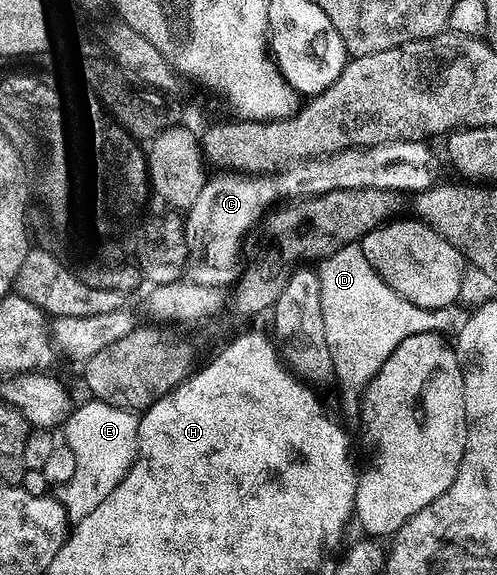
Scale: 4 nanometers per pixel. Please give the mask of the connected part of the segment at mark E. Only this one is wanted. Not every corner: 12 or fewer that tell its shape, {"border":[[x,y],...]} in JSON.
{"border":[[89,398],[62,427],[75,468],[58,498],[72,521],[126,477],[140,420]]}

